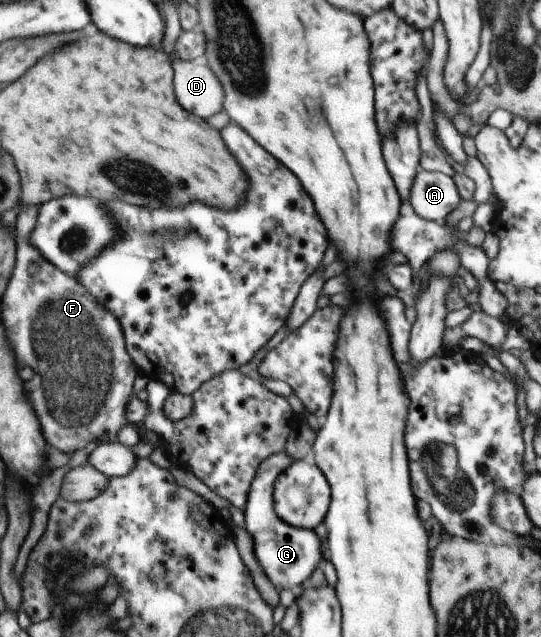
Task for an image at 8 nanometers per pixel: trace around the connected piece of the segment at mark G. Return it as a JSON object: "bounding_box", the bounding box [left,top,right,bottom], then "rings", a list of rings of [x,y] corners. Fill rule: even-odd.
{"bounding_box":[243,451,322,592],"rings":[[[284,451],[274,453],[271,457],[265,458],[259,464],[256,476],[252,481],[247,503],[243,514],[245,525],[253,540],[253,551],[255,552],[259,566],[263,568],[270,582],[274,584],[278,592],[288,589],[296,592],[298,587],[306,584],[309,577],[320,562],[322,556],[322,540],[314,529],[301,529],[289,525],[286,521],[280,520],[275,513],[273,505],[273,486],[276,478],[280,476],[294,461]]]}

